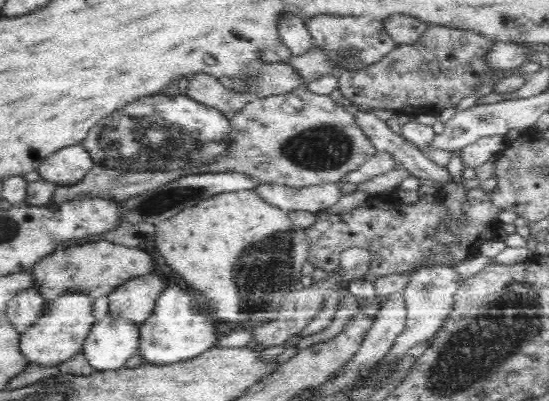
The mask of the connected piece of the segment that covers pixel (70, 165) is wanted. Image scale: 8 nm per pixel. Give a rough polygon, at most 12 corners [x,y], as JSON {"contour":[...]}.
{"contour":[[82,143],[47,156],[41,180],[78,184],[96,163]]}

